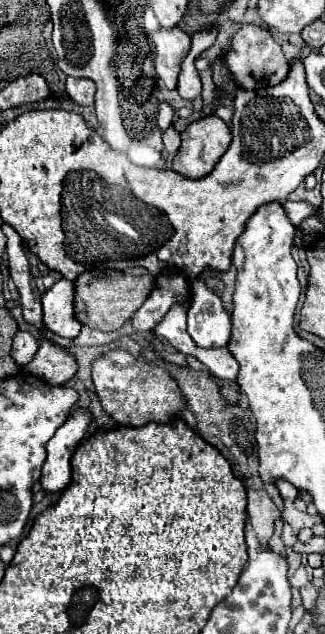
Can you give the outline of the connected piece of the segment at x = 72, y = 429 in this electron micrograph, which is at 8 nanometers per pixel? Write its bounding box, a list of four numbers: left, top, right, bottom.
[40,407,94,491]

